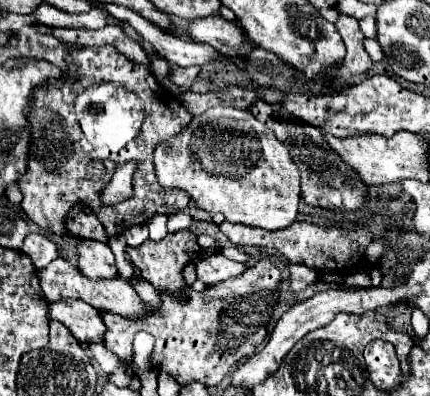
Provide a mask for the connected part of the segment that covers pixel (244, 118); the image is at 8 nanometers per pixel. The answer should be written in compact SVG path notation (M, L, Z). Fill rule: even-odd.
M212 107L206 113L194 117L190 127L174 139L160 143L154 151L156 177L162 187L184 189L196 207L208 211L210 215L222 213L232 223L242 223L250 227L260 227L266 231L278 231L290 227L298 215L300 203L300 173L292 161L288 149L278 141L274 131L260 123L250 111L240 111L234 107Z

